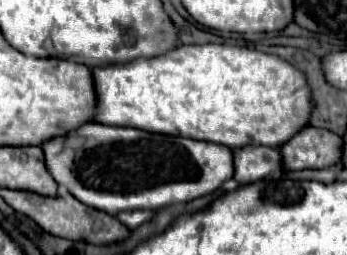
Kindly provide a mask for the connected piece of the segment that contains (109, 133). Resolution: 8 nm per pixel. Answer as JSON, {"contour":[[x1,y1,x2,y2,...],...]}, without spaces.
{"contour":[[84,124,66,136,52,138,42,146,46,166,54,180,66,188,82,204,116,216,124,210,156,210,162,206,184,204,200,196,216,192,224,182,234,176,234,154,228,146,214,142,200,142,182,136,150,134,136,128,120,128,106,124]]}

